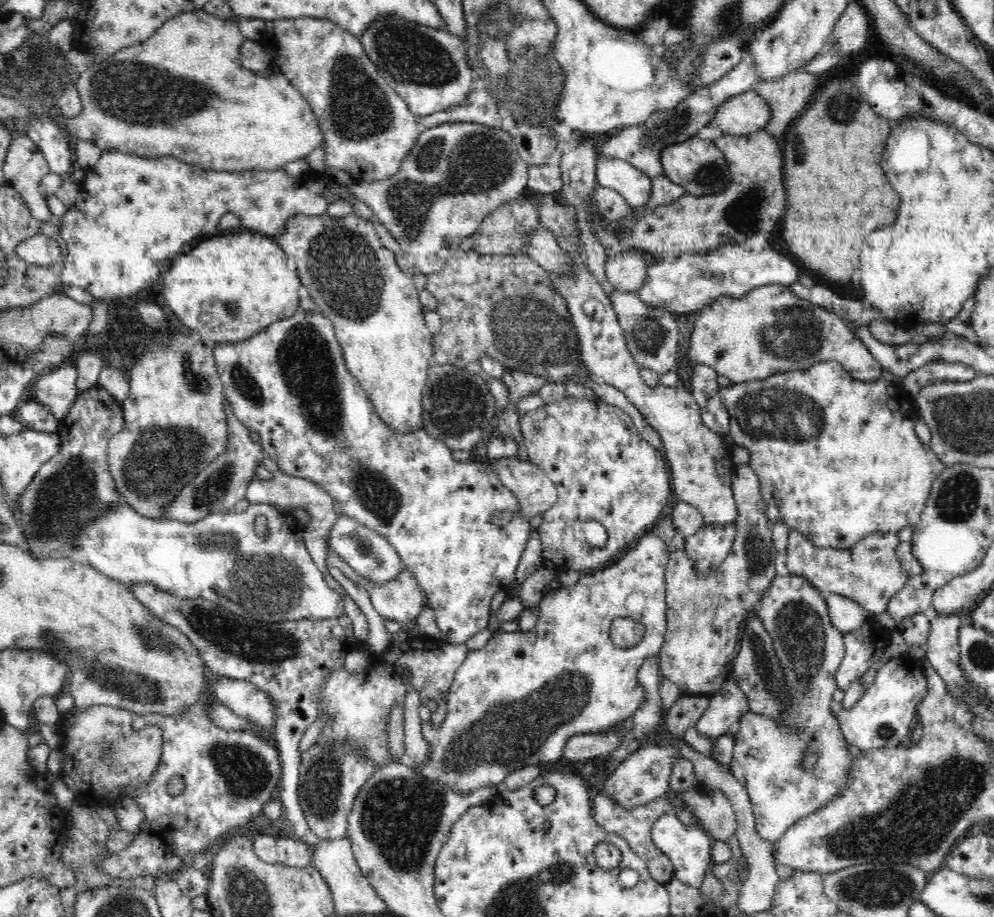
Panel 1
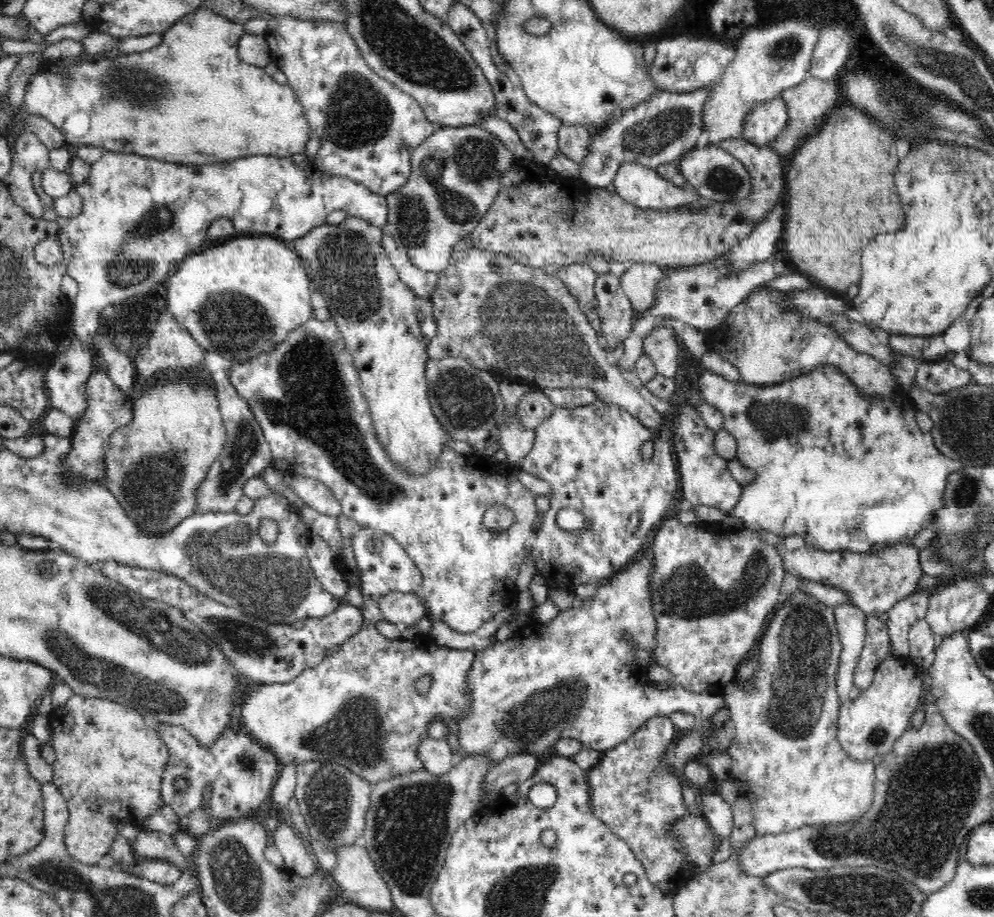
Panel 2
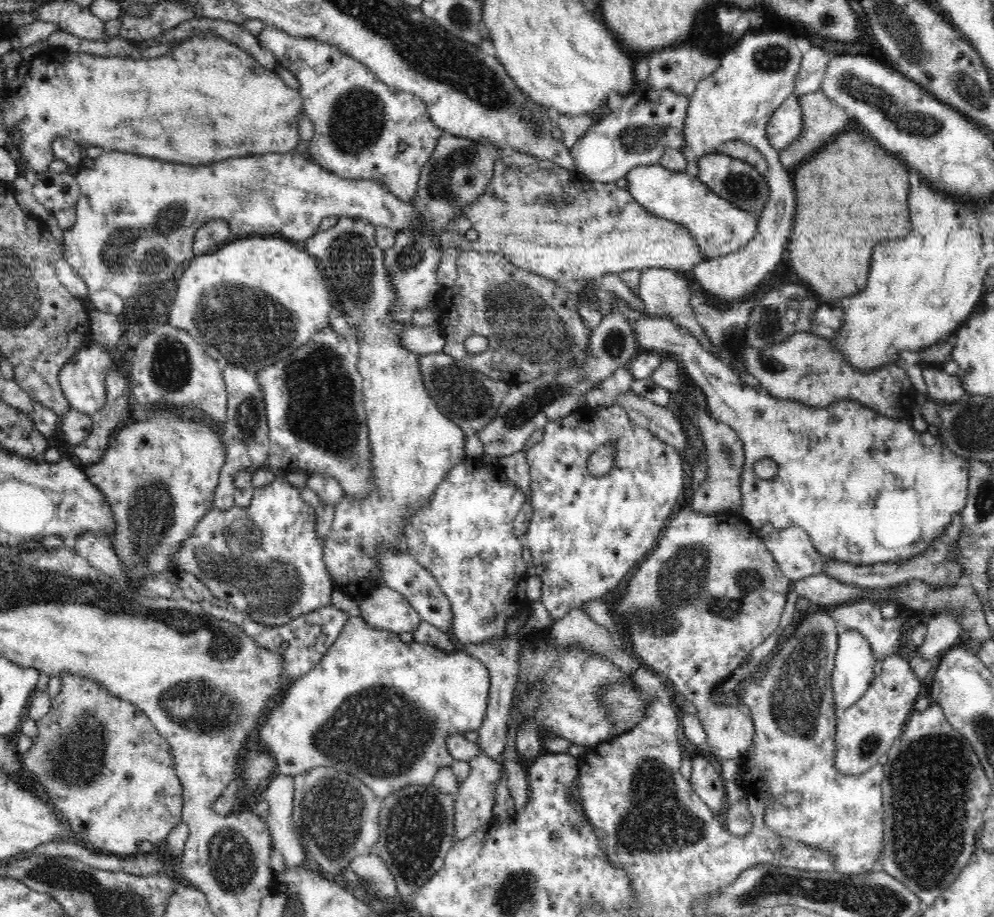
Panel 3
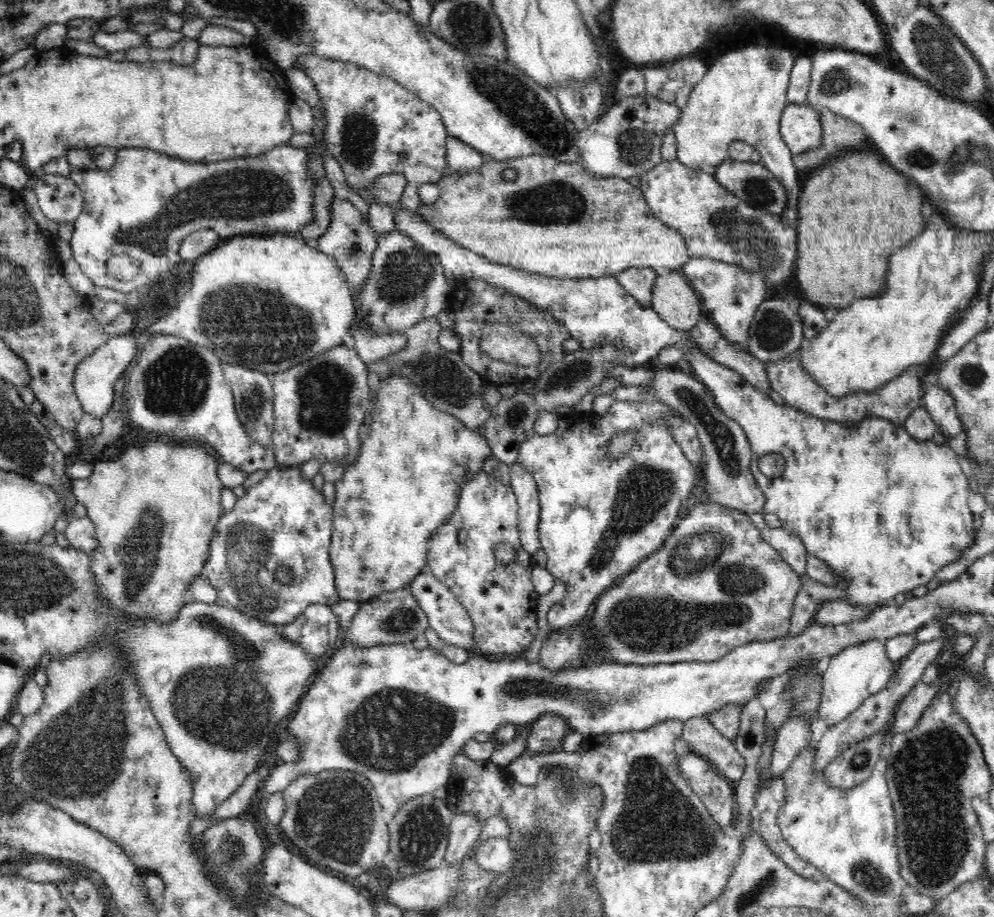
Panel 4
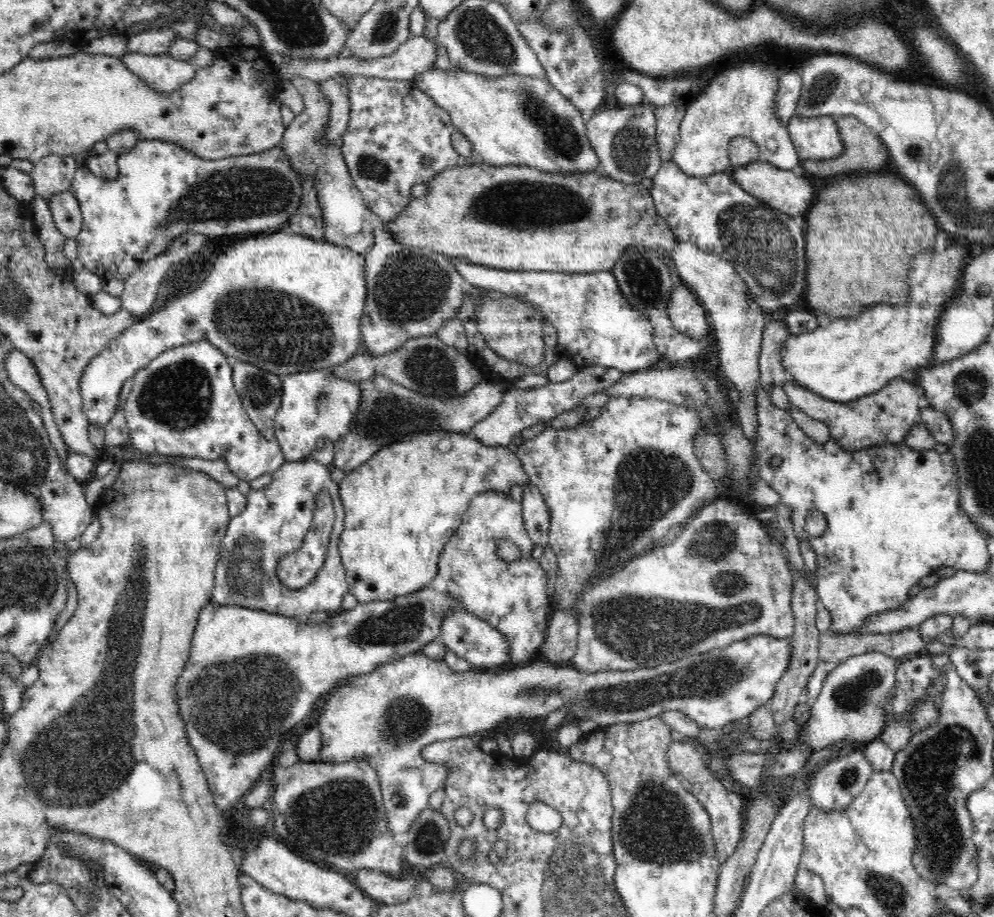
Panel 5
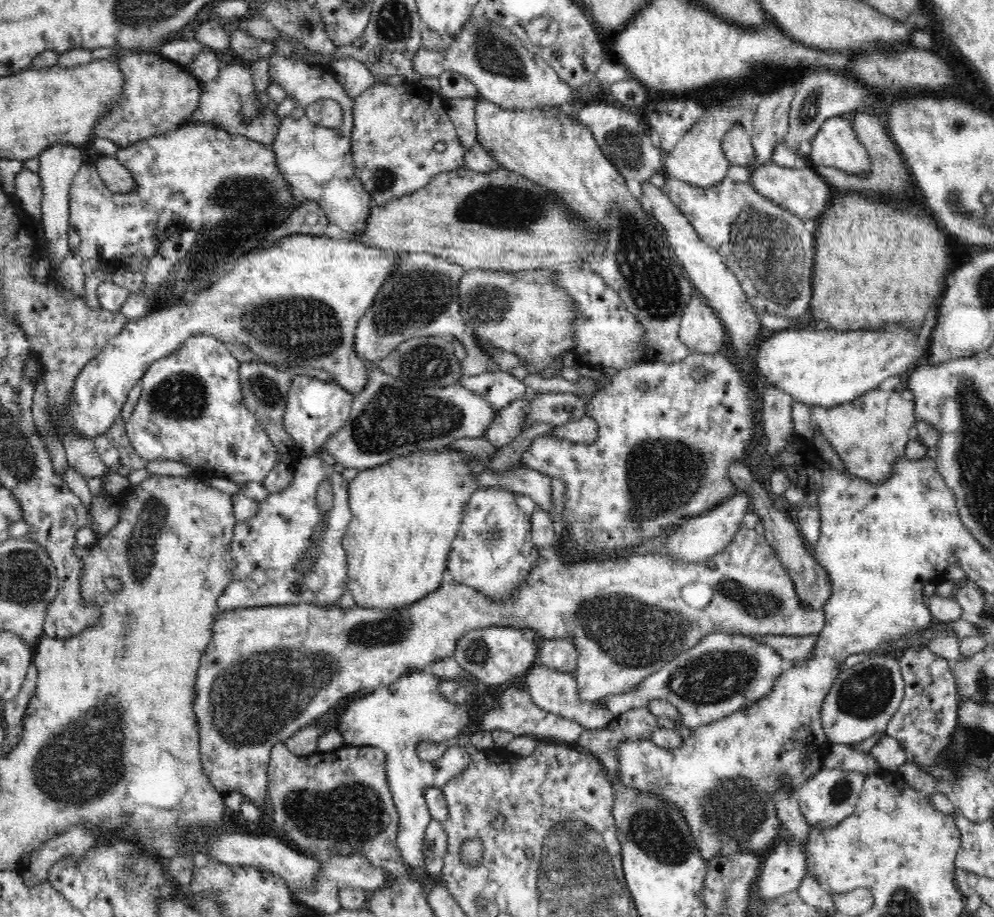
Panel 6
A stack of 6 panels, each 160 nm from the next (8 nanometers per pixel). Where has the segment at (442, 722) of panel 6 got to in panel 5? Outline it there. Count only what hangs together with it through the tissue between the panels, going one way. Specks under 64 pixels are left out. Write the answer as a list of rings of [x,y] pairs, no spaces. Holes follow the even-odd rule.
[[[757,635],[706,654],[686,656],[655,668],[630,672],[606,670],[596,674],[587,674],[571,665],[552,665],[540,660],[499,671],[471,669],[470,672],[453,672],[444,659],[429,658],[423,652],[410,653],[396,662],[378,666],[366,676],[354,676],[328,693],[328,700],[320,706],[316,719],[323,744],[319,761],[338,764],[350,760],[358,762],[365,758],[379,776],[389,829],[393,834],[408,832],[422,810],[428,808],[431,794],[443,788],[448,776],[448,770],[440,770],[442,766],[430,766],[430,762],[422,757],[422,750],[434,742],[471,737],[476,732],[492,730],[510,718],[546,716],[558,708],[568,708],[576,720],[593,720],[598,727],[620,722],[640,722],[646,718],[660,717],[668,710],[679,710],[696,721],[701,729],[720,729],[746,719],[754,709],[761,704],[766,705],[772,698],[778,682],[788,669],[790,644],[788,638]]]

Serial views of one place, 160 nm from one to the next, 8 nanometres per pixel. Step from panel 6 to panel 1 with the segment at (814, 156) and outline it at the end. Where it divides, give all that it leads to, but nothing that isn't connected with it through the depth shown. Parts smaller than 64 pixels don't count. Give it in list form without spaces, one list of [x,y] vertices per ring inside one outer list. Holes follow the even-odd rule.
[[[751,89],[725,100],[707,126],[720,129],[724,135],[746,136],[764,130],[770,116],[769,104]]]

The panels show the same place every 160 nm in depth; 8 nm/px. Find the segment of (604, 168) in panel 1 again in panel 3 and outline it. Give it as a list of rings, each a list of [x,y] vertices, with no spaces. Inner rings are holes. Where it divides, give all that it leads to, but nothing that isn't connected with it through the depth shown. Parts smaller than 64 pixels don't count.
[[[660,163],[655,165],[642,165],[634,167],[626,173],[627,190],[634,197],[634,201],[641,204],[648,212],[668,221],[680,223],[689,230],[694,241],[698,243],[698,249],[702,253],[702,258],[713,259],[724,256],[728,253],[736,252],[748,244],[757,235],[758,215],[754,212],[742,210],[734,203],[726,201],[724,198],[714,194],[712,190],[702,182],[697,176],[690,177],[685,172],[666,170]]]

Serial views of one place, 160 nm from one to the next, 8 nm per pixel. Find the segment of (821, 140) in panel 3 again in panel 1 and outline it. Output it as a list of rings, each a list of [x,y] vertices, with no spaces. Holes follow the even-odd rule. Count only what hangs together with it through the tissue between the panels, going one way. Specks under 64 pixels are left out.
[[[805,71],[790,72],[776,80],[760,80],[752,87],[756,94],[764,99],[772,110],[766,132],[776,140],[782,140],[790,124],[799,118],[810,99],[813,99],[818,87],[819,74]]]

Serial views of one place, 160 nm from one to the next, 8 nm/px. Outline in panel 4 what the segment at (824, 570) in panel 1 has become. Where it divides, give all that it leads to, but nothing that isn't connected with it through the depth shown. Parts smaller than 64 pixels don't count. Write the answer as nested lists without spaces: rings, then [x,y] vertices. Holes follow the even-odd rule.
[[[750,513],[750,520],[753,522],[754,529],[760,531],[762,539],[769,543],[778,554],[781,554],[782,561],[790,566],[801,578],[807,575],[806,564],[809,556],[803,541],[796,534],[791,534],[782,527],[770,528],[764,521],[764,513]]]

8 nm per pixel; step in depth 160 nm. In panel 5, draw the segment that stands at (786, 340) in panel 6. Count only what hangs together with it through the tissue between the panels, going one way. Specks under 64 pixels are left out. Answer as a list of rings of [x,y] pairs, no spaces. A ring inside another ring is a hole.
[[[938,232],[940,250],[933,248],[930,252],[916,254],[909,268],[910,300],[902,306],[894,304],[874,304],[870,310],[862,311],[855,317],[838,317],[832,319],[825,328],[818,327],[812,332],[792,335],[782,346],[782,365],[790,373],[791,378],[804,388],[834,402],[847,403],[860,397],[878,392],[890,381],[900,376],[901,372],[912,368],[927,367],[934,363],[935,337],[938,320],[943,308],[960,288],[960,278],[965,266],[959,262],[963,256],[960,240],[952,235]]]

